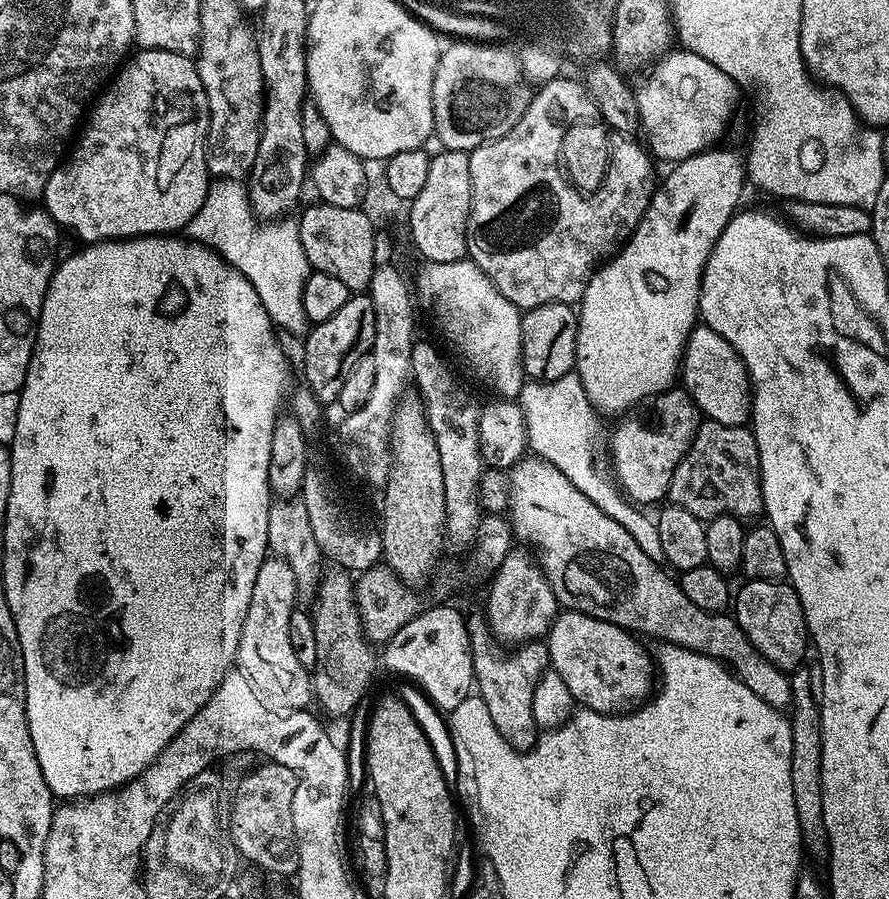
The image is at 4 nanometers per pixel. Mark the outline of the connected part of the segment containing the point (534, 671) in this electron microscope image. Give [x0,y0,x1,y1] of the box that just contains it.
[471,630,550,750]

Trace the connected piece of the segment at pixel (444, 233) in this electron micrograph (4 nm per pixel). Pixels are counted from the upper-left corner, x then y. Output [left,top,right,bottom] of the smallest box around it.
[406,150,472,262]

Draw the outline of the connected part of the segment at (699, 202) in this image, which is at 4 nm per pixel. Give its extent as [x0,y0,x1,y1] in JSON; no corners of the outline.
[575,150,746,412]

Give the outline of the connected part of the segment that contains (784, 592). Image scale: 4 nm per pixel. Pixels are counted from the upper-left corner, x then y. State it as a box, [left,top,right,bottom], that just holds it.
[734,580,810,674]

